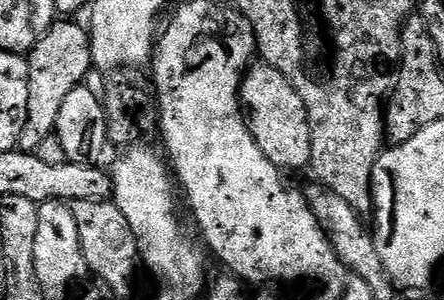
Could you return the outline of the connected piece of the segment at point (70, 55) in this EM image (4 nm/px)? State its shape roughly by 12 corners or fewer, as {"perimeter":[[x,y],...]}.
{"perimeter":[[57,21],[28,52],[20,150],[57,130],[67,96],[94,70],[77,21]]}

